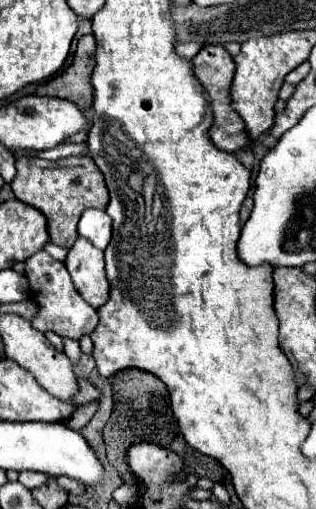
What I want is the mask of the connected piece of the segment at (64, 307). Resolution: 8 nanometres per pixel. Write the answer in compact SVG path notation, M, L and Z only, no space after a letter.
M37 251L25 261L25 275L29 277L29 297L39 307L35 319L31 321L37 331L53 331L61 337L79 341L83 335L89 335L97 327L97 311L75 291L71 275L61 261L55 261L47 251Z

